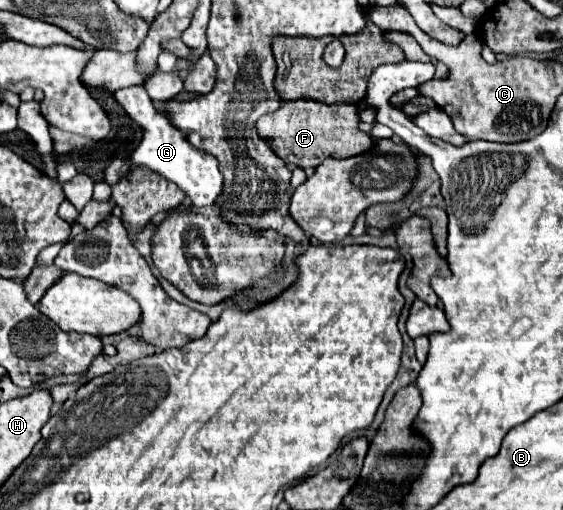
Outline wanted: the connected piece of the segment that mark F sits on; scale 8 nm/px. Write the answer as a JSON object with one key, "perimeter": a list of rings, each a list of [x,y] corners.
{"perimeter":[[[315,99],[285,101],[279,111],[263,115],[257,121],[259,135],[273,143],[275,153],[291,165],[301,169],[319,167],[327,157],[347,159],[353,155],[367,153],[375,147],[375,139],[359,129],[359,107],[355,103],[325,103]]]}

